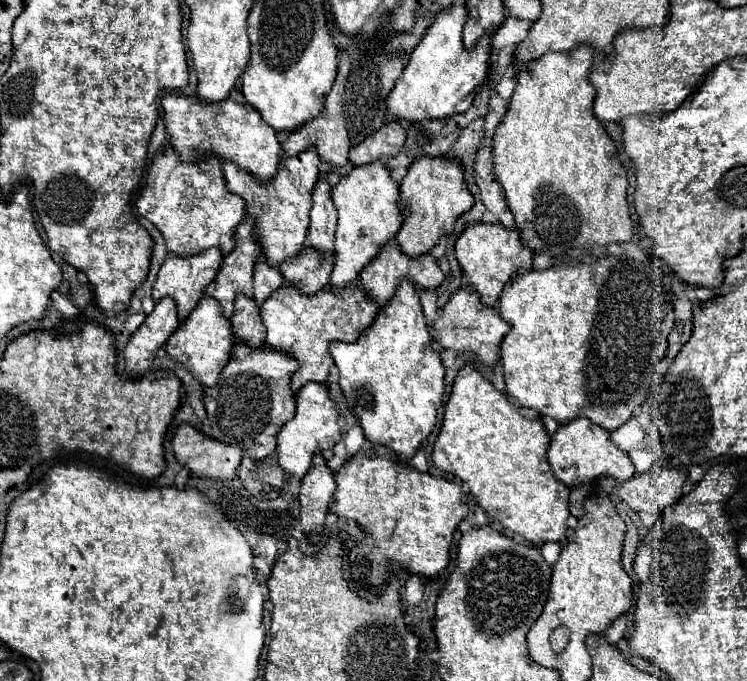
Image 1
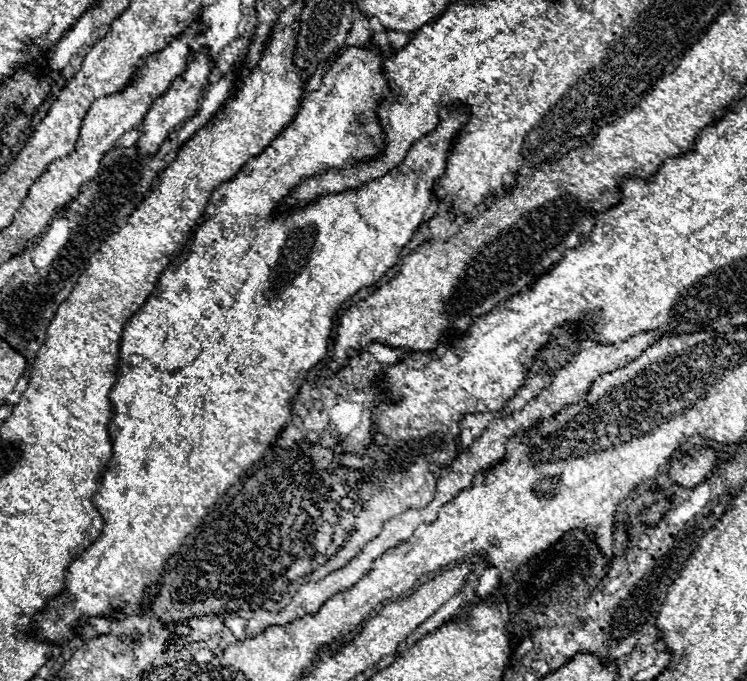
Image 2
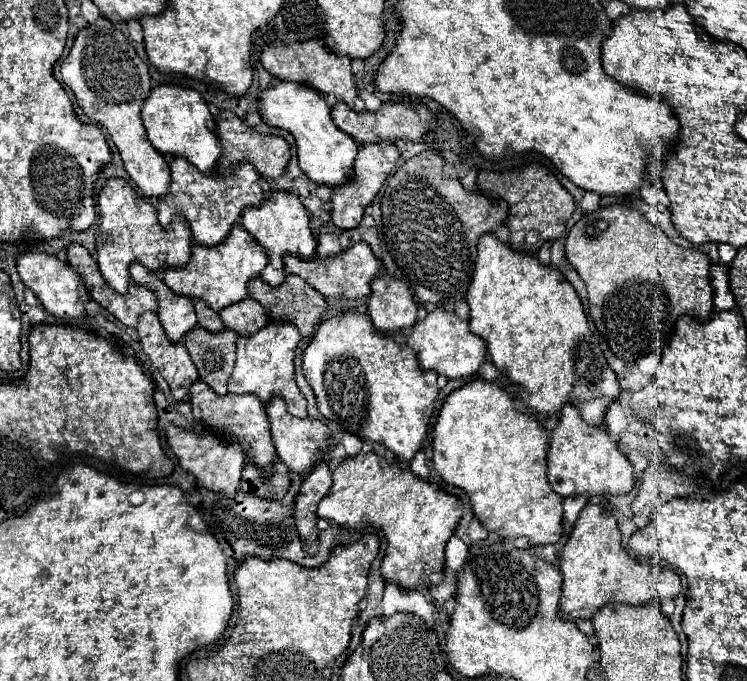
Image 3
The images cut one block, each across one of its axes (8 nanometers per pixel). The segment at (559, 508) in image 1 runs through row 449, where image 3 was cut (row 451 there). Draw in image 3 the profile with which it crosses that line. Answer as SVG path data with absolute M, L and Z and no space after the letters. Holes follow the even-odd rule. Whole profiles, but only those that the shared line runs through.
M474 380L458 390L454 390L442 410L440 410L440 416L438 416L438 422L434 426L434 468L436 472L440 474L440 478L446 482L446 484L452 484L452 486L458 486L462 488L468 496L470 496L470 504L472 504L472 512L474 512L474 518L488 530L488 532L496 532L500 538L528 538L528 544L530 548L540 548L540 546L546 546L546 544L556 544L562 536L562 498L550 488L548 484L548 478L546 478L546 472L548 472L548 460L546 460L546 452L548 452L548 434L546 430L530 416L514 410L514 400L512 396L498 384L492 384L492 382L486 382L486 380Z

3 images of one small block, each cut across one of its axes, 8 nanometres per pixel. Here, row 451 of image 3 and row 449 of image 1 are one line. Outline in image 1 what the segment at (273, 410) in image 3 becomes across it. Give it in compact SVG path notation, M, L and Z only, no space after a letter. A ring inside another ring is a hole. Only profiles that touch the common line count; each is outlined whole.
M306 384L300 388L300 394L296 394L296 416L282 426L278 432L278 446L276 456L280 462L280 468L292 476L302 478L312 462L312 456L322 452L324 448L332 448L340 442L340 428L338 428L338 410L336 404L328 396L328 388L324 384Z

